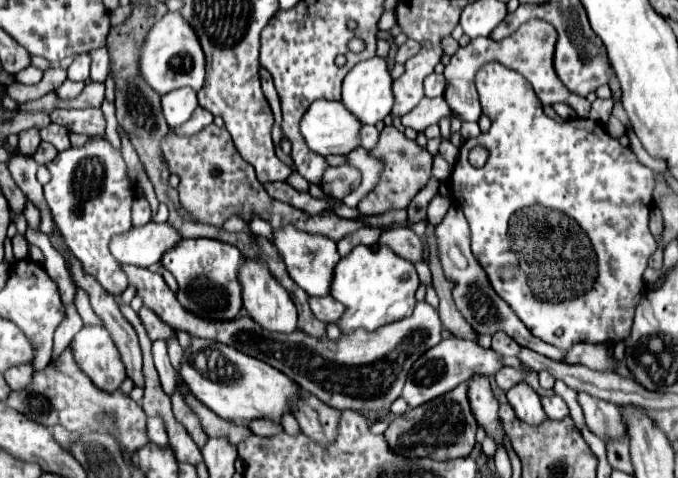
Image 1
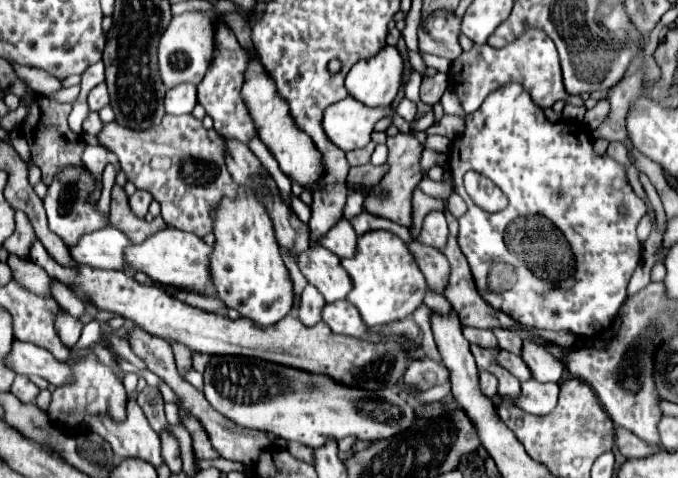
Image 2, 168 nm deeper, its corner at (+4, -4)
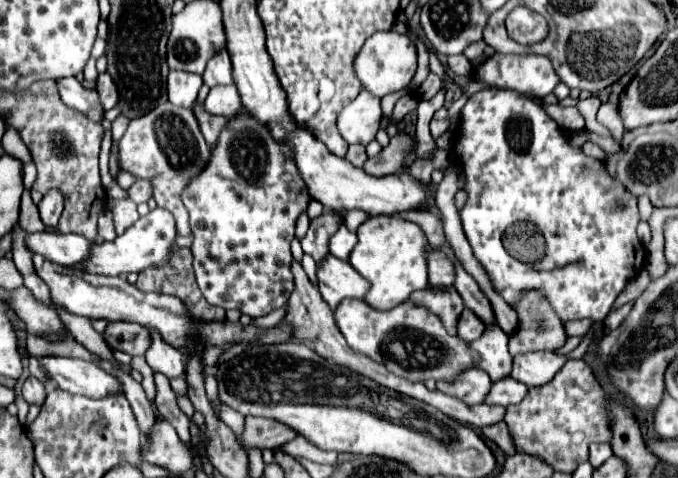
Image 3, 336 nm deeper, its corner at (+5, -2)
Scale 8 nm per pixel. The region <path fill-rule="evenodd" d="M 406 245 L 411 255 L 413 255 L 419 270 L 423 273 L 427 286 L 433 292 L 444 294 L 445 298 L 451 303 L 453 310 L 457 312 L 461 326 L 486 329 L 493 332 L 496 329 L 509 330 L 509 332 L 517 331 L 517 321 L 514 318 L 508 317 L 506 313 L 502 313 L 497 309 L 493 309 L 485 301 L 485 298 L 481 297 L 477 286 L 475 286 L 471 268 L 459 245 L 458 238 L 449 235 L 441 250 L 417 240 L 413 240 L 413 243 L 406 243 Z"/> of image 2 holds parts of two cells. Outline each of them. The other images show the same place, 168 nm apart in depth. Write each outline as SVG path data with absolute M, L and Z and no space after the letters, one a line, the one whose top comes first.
M449 235L447 242L440 251L445 255L446 261L448 261L450 265L449 275L444 287L444 296L448 299L449 303L451 303L453 310L457 312L461 326L486 329L493 332L495 332L496 329L516 332L517 321L515 321L514 318L508 317L506 313L493 309L493 307L485 301L485 298L481 297L477 286L475 286L471 268L459 245L458 238Z
M413 240L406 243L415 263L426 279L427 286L440 294L444 294L444 287L449 275L450 265L440 249Z

